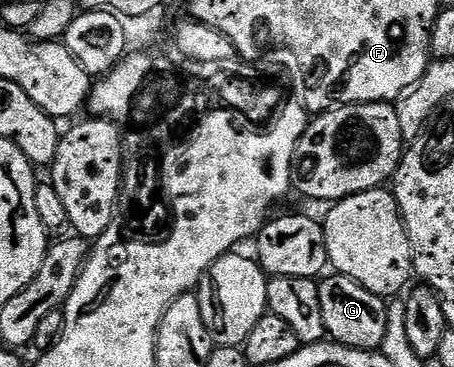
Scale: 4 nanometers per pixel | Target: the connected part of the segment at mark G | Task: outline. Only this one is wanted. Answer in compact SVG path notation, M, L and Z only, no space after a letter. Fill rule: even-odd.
M323 276L318 281L320 309L324 311L324 325L329 340L339 345L346 345L349 349L381 350L390 318L387 298L372 295L368 287L360 287L360 283L347 277L329 276Z

